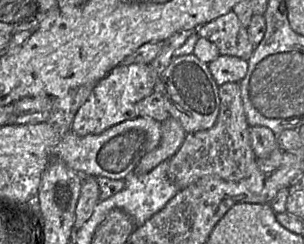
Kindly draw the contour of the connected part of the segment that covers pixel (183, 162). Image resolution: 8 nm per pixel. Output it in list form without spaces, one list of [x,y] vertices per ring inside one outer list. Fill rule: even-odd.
[[[239,83],[223,84],[218,96],[219,115],[215,124],[207,130],[187,134],[179,150],[169,159],[168,178],[179,190],[206,176],[237,182],[254,172],[257,157],[251,147],[250,126],[243,109]]]

